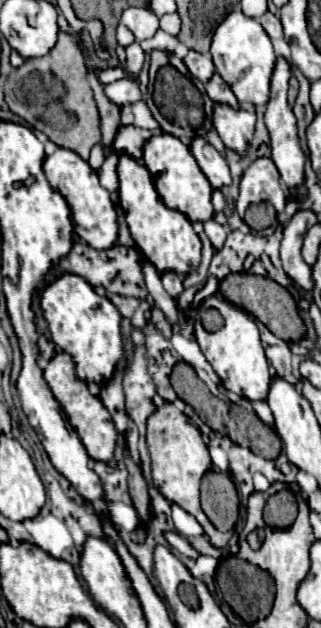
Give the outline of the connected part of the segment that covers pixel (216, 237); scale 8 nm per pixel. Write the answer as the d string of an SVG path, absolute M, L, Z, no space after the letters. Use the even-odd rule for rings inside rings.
M208 219L208 221L204 223L204 231L206 231L208 239L212 241L214 249L220 249L220 247L224 245L224 239L226 239L226 229L224 229L220 223L216 223L214 219Z

